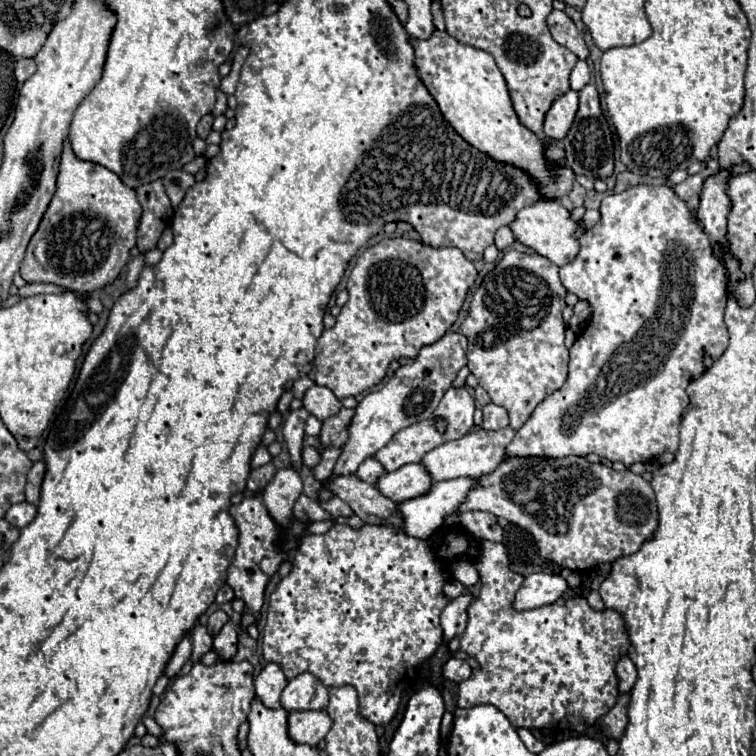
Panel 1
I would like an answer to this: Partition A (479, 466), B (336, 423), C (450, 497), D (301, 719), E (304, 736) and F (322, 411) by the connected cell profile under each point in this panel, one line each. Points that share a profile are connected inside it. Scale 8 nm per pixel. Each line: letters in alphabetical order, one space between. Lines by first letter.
A
B
C
D E
F

